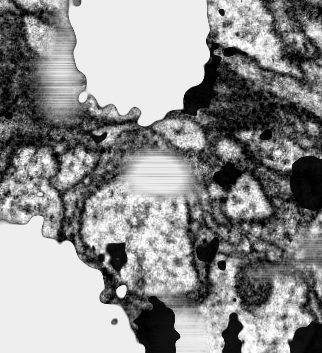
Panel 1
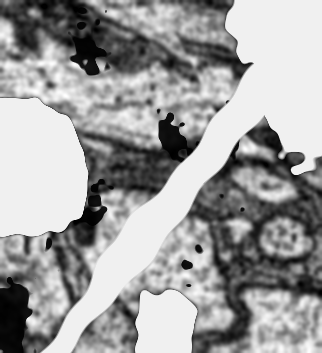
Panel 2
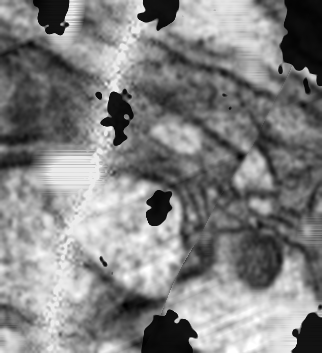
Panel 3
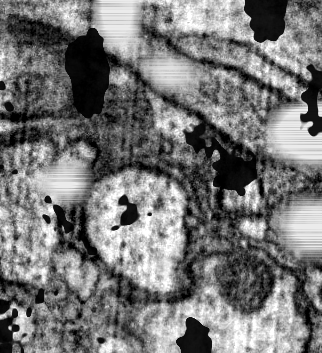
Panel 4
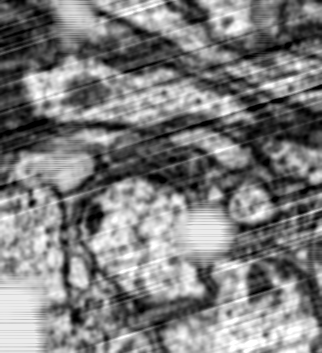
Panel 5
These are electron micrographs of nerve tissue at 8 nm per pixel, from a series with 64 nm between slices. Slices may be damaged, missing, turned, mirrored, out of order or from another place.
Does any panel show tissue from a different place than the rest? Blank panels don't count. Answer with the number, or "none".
none

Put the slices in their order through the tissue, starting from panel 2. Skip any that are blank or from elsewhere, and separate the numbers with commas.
2, 5, 1, 3, 4

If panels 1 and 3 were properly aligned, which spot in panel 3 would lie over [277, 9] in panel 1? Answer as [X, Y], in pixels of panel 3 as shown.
[274, 15]

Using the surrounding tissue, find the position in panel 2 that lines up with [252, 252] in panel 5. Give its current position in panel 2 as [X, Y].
[280, 281]

